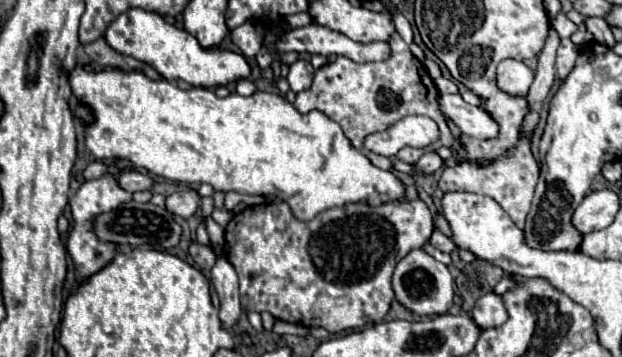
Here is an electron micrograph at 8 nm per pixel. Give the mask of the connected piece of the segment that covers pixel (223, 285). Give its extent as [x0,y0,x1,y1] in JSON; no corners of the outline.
[210,257,241,329]

